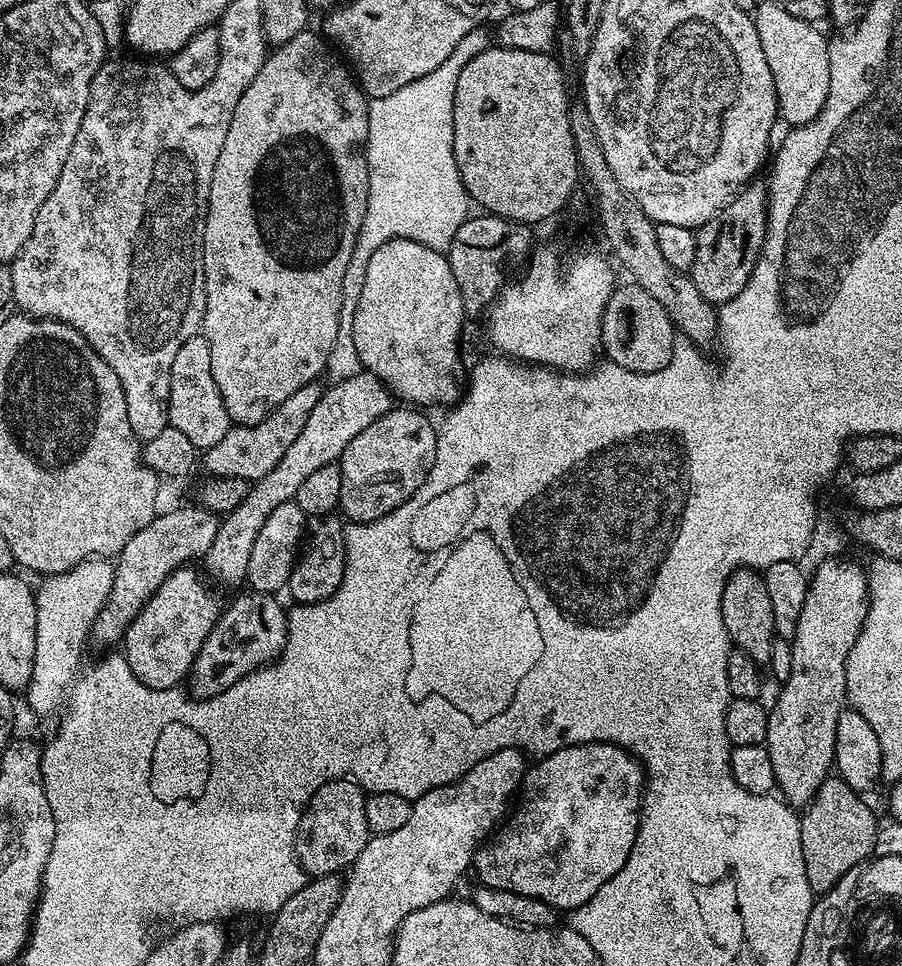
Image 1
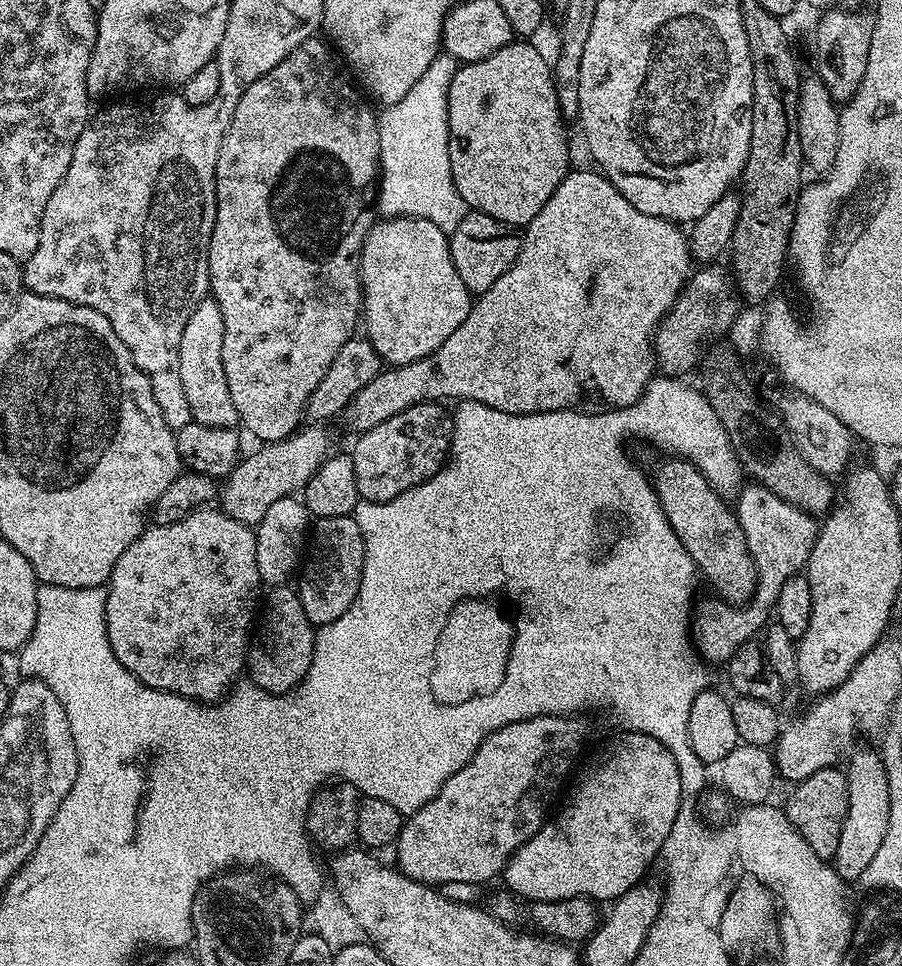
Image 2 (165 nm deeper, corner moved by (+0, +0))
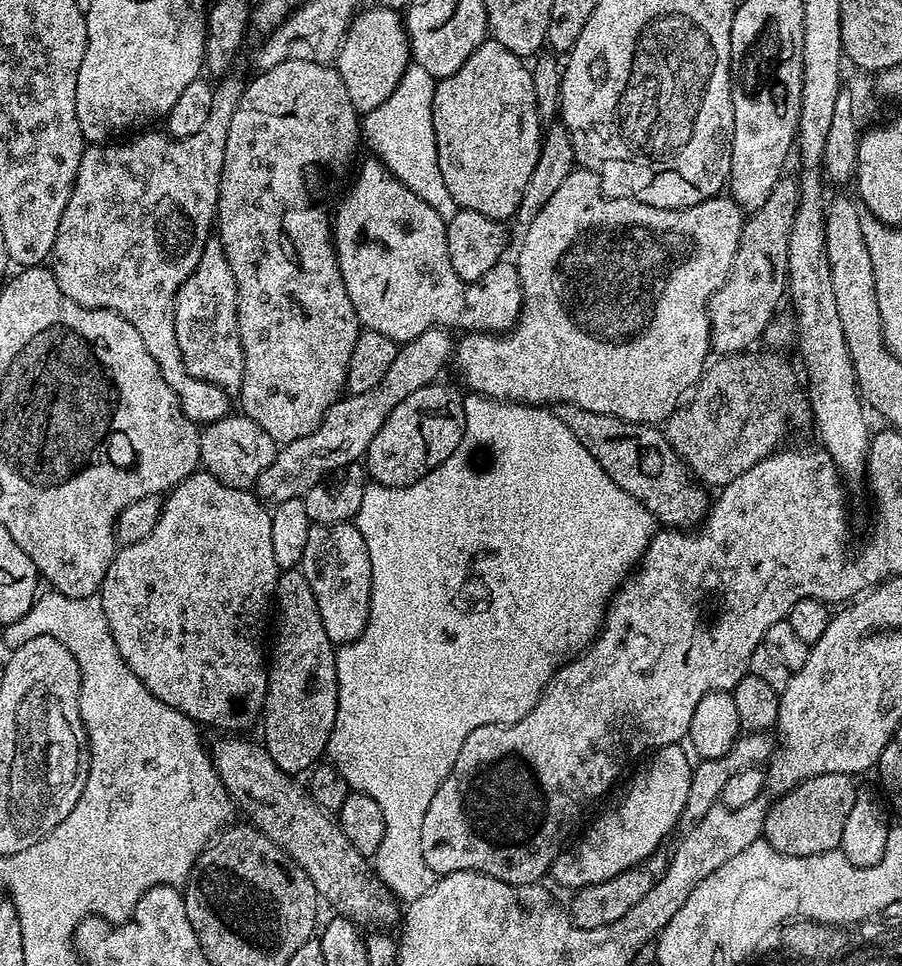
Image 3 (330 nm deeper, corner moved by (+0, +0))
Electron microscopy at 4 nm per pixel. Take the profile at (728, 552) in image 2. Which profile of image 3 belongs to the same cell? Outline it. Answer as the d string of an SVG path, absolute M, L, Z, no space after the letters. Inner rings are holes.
M557 404L554 411L566 430L570 430L570 434L574 434L574 438L578 438L590 454L594 454L602 470L614 478L616 485L642 502L642 506L646 506L646 510L650 510L652 517L661 525L684 530L708 515L709 489L693 476L657 425L626 422L610 414L582 410L573 404Z

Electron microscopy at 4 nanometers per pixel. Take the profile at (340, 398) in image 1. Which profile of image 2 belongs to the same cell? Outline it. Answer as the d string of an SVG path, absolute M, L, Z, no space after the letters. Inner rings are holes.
M569 171L567 176L562 178L558 190L550 194L550 202L538 210L534 219L526 225L522 232L522 243L520 246L520 257L513 262L510 270L490 286L490 290L479 293L475 297L470 311L466 314L466 322L442 342L434 354L426 358L418 358L409 364L398 364L381 370L372 382L366 382L362 390L349 402L346 409L348 424L353 428L353 433L359 434L378 426L378 422L386 422L386 418L394 418L394 414L402 414L402 410L410 410L410 406L419 404L430 404L433 402L459 402L462 400L473 400L482 402L494 410L502 410L511 416L521 416L531 412L563 412L571 409L587 392L600 392L600 396L605 400L605 405L625 408L634 403L646 390L648 383L654 379L657 371L656 350L654 347L654 337L656 327L663 320L665 314L676 305L676 299L681 292L685 291L690 279L690 273L694 268L692 249L690 247L690 236L684 232L679 223L674 220L667 220L654 214L642 214L632 205L621 192L608 181L607 176L599 171L576 172Z

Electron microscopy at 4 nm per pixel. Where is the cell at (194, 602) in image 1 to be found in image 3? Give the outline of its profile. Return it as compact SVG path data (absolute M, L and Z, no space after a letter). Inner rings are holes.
M197 470L187 476L182 483L167 493L164 509L160 512L158 522L142 542L125 544L117 551L110 562L110 570L106 570L106 578L102 578L99 598L102 610L106 614L106 622L110 626L112 641L118 646L118 654L130 666L130 670L142 682L146 690L154 698L166 702L166 706L174 706L182 715L195 720L197 725L213 724L216 728L248 728L261 719L264 711L264 699L268 693L268 665L266 648L260 645L260 631L264 628L264 615L270 612L270 597L276 591L276 583L282 569L276 564L271 533L272 512L262 503L255 491L246 488L235 488L218 482L209 472Z

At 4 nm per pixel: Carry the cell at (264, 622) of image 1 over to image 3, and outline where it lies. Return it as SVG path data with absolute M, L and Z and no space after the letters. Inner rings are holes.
M299 570L281 571L274 596L276 637L272 640L272 648L270 644L270 659L267 661L268 693L262 713L262 743L270 758L274 758L274 766L278 766L278 770L282 770L286 775L296 778L301 775L299 772L307 773L321 763L328 750L330 734L334 730L338 714L336 648L326 634L326 626L322 626L322 614L318 614L314 590L310 590L310 582L306 582Z

